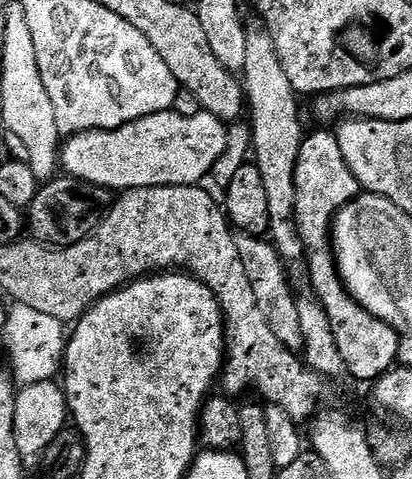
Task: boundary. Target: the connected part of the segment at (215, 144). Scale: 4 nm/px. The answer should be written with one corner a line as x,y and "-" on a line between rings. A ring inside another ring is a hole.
157,112
139,120
128,122
112,130
94,128
91,132
76,132
70,140
61,145
60,164
75,180
83,180
101,188
125,190
128,188
155,188
156,186
195,186
203,183
202,179
218,164
218,159
226,152
226,128
223,121
212,114
201,112
192,118
184,118
184,114

